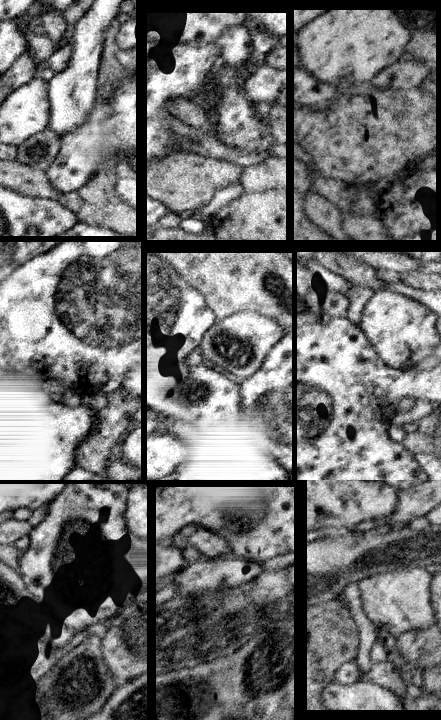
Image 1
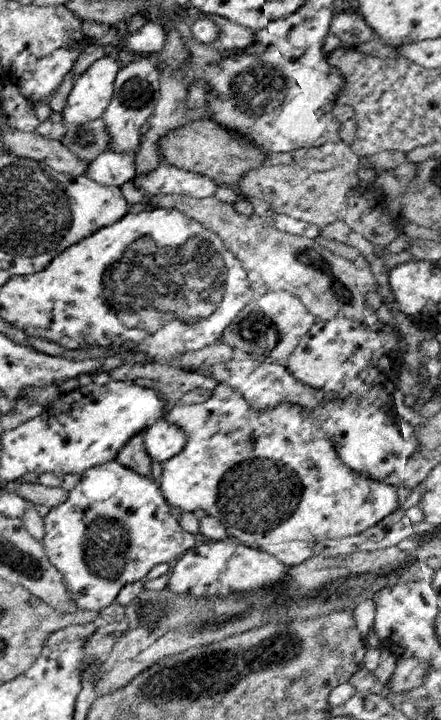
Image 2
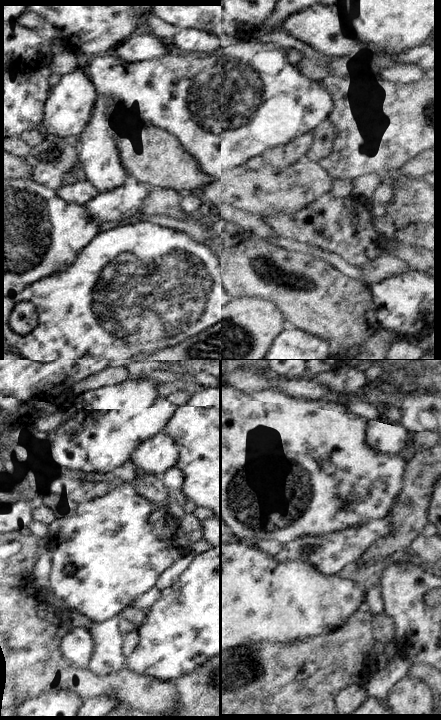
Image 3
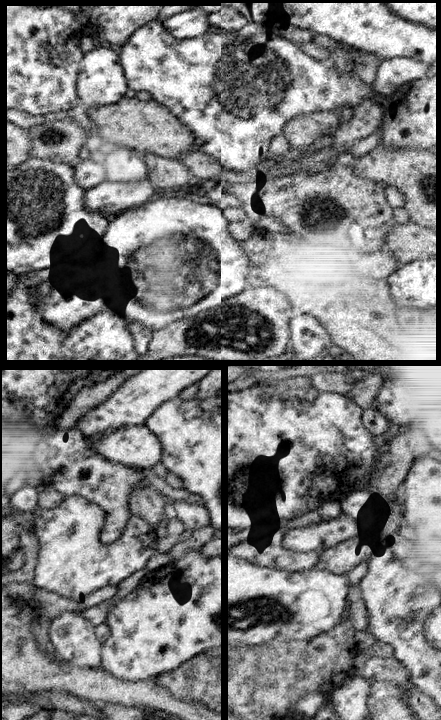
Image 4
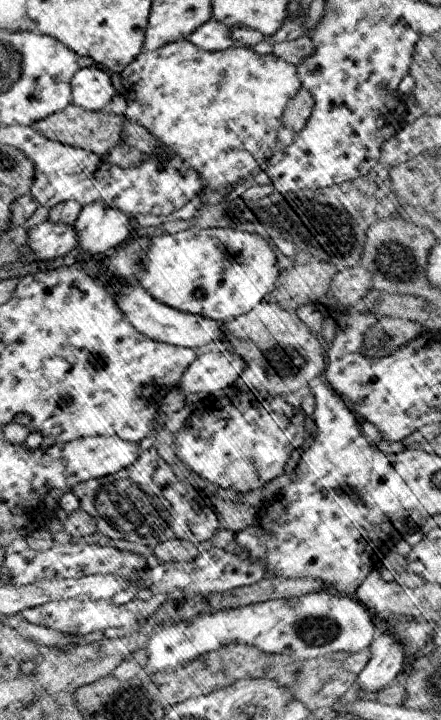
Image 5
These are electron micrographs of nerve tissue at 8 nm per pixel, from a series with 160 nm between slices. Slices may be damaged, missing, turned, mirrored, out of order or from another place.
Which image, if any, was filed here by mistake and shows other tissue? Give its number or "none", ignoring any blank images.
none

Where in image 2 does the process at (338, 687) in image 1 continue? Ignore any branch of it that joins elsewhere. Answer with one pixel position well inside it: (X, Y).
(367, 708)

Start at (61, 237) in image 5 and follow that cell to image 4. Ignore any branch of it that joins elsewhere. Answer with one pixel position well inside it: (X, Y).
(106, 199)

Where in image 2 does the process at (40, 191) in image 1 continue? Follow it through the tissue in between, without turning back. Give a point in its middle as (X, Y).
(54, 154)

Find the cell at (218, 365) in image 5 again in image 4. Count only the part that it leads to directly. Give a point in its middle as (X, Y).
(139, 396)

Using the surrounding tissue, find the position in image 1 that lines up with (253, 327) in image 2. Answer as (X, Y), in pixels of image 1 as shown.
(219, 347)

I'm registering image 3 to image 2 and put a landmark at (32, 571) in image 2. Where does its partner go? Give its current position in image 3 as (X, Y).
(35, 579)

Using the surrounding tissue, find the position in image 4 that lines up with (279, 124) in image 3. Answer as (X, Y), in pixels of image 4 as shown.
(297, 113)

